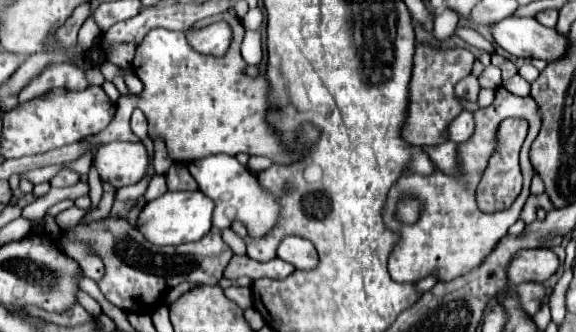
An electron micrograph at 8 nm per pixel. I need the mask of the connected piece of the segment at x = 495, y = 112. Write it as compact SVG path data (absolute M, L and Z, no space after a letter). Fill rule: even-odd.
M499 87L495 91L493 103L489 107L477 109L473 113L473 121L475 121L473 135L457 145L461 175L455 177L447 175L437 165L431 175L421 175L407 165L407 169L403 169L401 177L393 183L393 187L387 193L387 201L383 207L383 221L389 231L395 231L399 235L399 241L393 245L389 253L389 273L397 283L419 281L427 275L435 275L437 281L453 281L461 275L467 275L471 269L477 269L483 263L483 257L487 257L495 249L499 239L519 219L519 213L529 197L531 179L535 175L535 169L529 163L529 147L541 129L539 105L531 101L531 97L517 97L507 89ZM507 117L525 117L529 121L529 135L521 147L521 171L525 177L523 191L507 211L479 217L479 209L475 205L475 189L489 163L489 157L497 149L499 123ZM403 193L413 193L425 201L425 211L415 225L403 225L393 217L395 205Z

